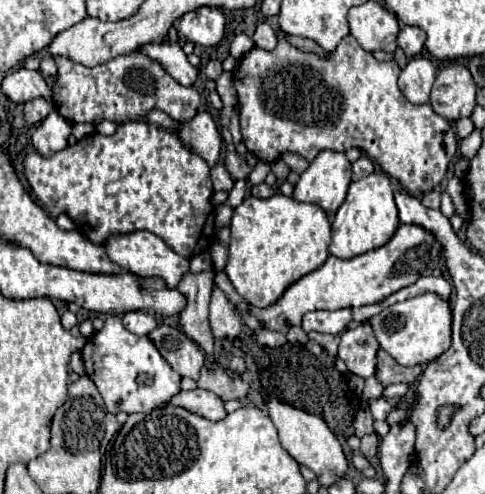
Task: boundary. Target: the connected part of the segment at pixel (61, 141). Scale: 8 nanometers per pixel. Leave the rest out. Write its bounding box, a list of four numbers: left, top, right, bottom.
[31,111,71,157]

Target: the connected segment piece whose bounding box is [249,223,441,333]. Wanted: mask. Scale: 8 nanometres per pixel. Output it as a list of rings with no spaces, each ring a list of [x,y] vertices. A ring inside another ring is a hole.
[[[399,225],[391,241],[379,249],[367,251],[363,255],[357,255],[353,259],[337,259],[329,255],[329,259],[313,273],[301,277],[297,283],[293,283],[283,297],[267,307],[267,309],[255,309],[249,307],[249,311],[271,331],[287,333],[289,327],[301,325],[301,319],[305,313],[315,309],[343,309],[343,307],[361,307],[361,305],[373,305],[391,293],[413,285],[419,277],[431,275],[441,261],[441,243],[429,233],[427,229],[421,229],[419,225]]]

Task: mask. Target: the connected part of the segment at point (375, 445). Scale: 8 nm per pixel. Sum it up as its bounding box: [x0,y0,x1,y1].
[361,433,379,461]

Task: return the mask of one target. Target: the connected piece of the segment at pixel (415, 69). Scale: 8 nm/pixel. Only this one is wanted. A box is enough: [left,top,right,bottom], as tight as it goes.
[399,53,437,103]

